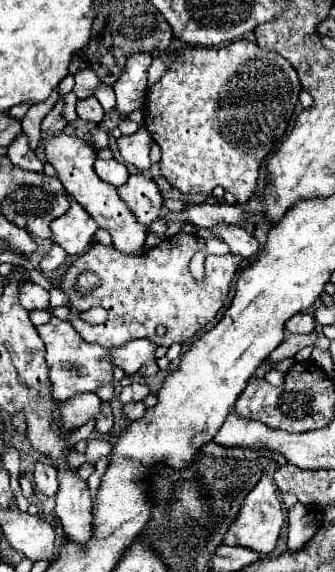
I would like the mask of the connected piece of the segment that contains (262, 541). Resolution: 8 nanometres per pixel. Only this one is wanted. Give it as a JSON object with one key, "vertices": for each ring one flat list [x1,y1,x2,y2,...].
{"vertices":[[263,476,259,480,259,484,247,494,243,506,237,512,237,518,231,522,227,534,223,536,223,544,245,546,245,548,249,548,249,550,253,550,253,552,257,552,261,556,267,556,277,546,277,538,279,538,283,522,285,522,285,512,283,512,281,500,277,496,277,490,273,486,273,480]]}

